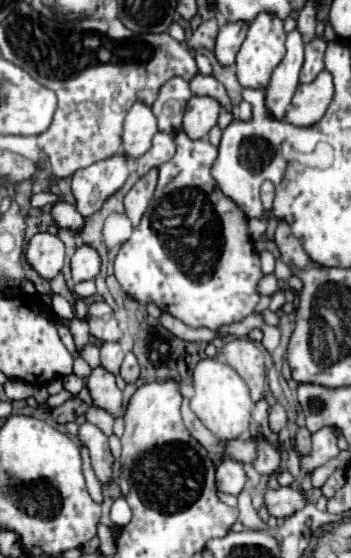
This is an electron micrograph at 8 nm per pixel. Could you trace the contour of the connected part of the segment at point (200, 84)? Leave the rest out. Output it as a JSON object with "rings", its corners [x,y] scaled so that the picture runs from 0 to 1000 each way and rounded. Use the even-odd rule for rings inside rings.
{"rings":[[[561,133],[544,147],[544,165],[561,168],[561,172],[595,172],[595,176],[613,176],[635,194],[652,194],[658,190],[658,179],[647,172],[647,161],[635,158],[635,151],[624,151],[607,136],[573,136]]]}

